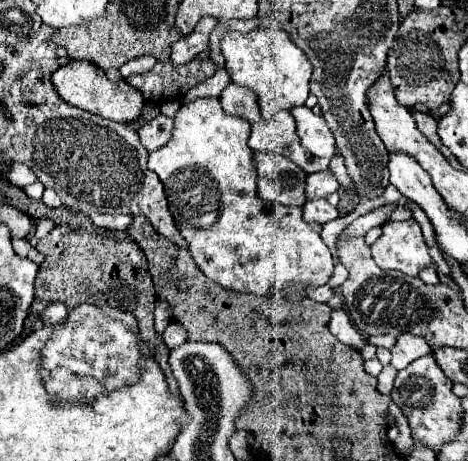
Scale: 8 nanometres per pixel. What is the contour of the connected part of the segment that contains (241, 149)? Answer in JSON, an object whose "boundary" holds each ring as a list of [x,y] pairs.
{"boundary":[[[207,97],[207,99],[195,99],[191,103],[185,103],[181,105],[181,109],[175,113],[173,117],[175,125],[173,125],[173,135],[169,139],[169,143],[165,143],[165,147],[149,153],[149,169],[155,171],[165,187],[165,195],[167,195],[167,201],[169,201],[169,211],[173,213],[175,217],[175,223],[181,231],[181,235],[187,239],[189,243],[189,253],[193,255],[197,267],[215,283],[219,283],[221,287],[225,289],[231,289],[231,291],[243,291],[243,293],[255,293],[255,295],[269,295],[269,285],[273,285],[275,279],[285,279],[287,283],[293,283],[293,289],[287,291],[289,297],[293,299],[303,299],[305,297],[305,287],[319,287],[319,285],[325,285],[327,279],[331,277],[333,273],[333,261],[331,261],[331,253],[327,249],[327,245],[321,241],[319,233],[321,233],[321,225],[319,223],[307,223],[303,221],[303,215],[301,215],[301,207],[287,207],[287,205],[279,205],[279,203],[265,203],[263,199],[257,197],[257,179],[255,179],[255,167],[253,167],[253,151],[249,149],[247,145],[247,139],[249,139],[249,131],[251,131],[251,125],[245,121],[245,119],[239,119],[239,117],[233,117],[233,115],[227,115],[223,109],[221,109],[221,103],[217,97]]]}

